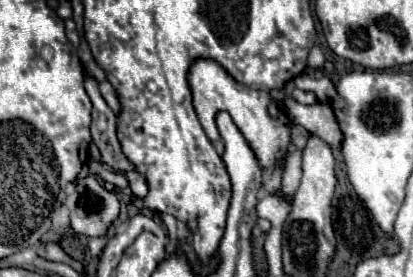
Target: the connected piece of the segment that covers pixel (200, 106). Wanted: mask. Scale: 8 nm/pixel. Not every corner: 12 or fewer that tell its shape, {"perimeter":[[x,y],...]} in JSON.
{"perimeter":[[210,59],[190,67],[194,109],[210,141],[230,113],[260,167],[288,157],[290,119],[268,91],[238,87]]}

